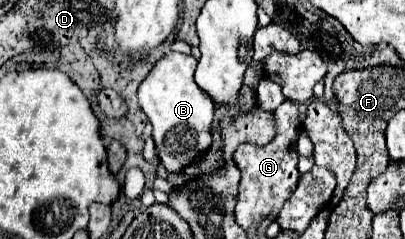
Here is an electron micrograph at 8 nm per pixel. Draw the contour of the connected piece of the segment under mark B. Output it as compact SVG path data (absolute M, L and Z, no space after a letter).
M172 51L164 55L148 73L148 77L138 87L138 101L152 123L152 137L156 141L156 151L168 173L176 173L204 153L210 143L210 127L214 117L214 103L204 89L194 81L194 69L198 59L194 55Z

